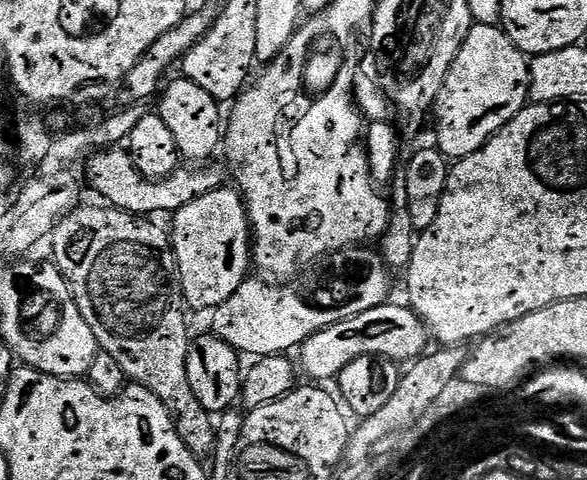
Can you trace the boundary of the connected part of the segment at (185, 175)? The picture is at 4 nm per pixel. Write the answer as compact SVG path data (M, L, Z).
M124 146L97 150L87 157L87 164L88 180L98 195L105 196L108 199L105 201L113 208L135 212L145 218L151 217L151 212L175 214L182 206L194 202L194 198L202 198L202 194L210 194L225 183L224 176L218 169L208 168L212 166L181 166L162 180L148 180L137 170L131 151Z

